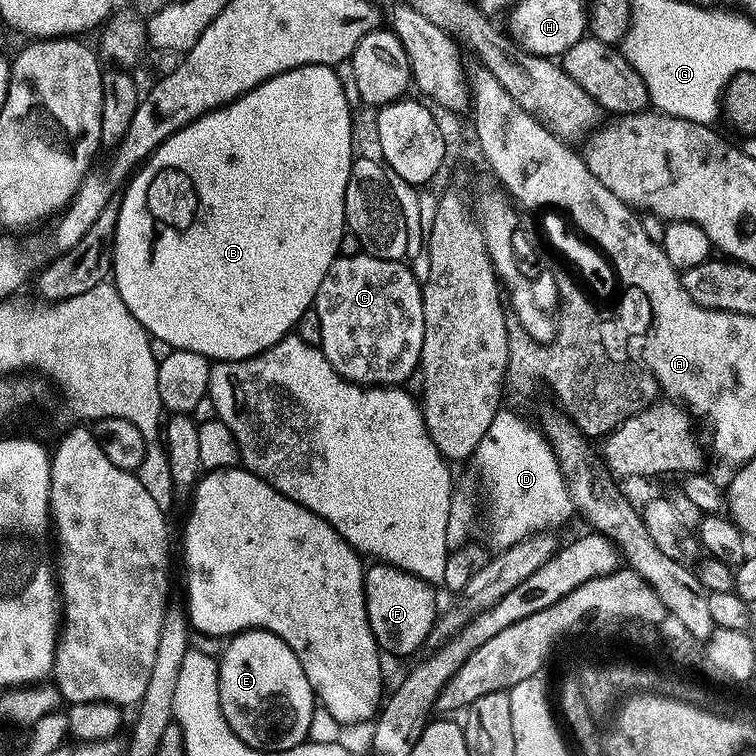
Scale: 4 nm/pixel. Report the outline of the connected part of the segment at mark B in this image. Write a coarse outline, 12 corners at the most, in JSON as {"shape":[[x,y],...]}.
{"shape":[[272,76],[127,186],[153,339],[276,345],[346,234],[350,100]]}

